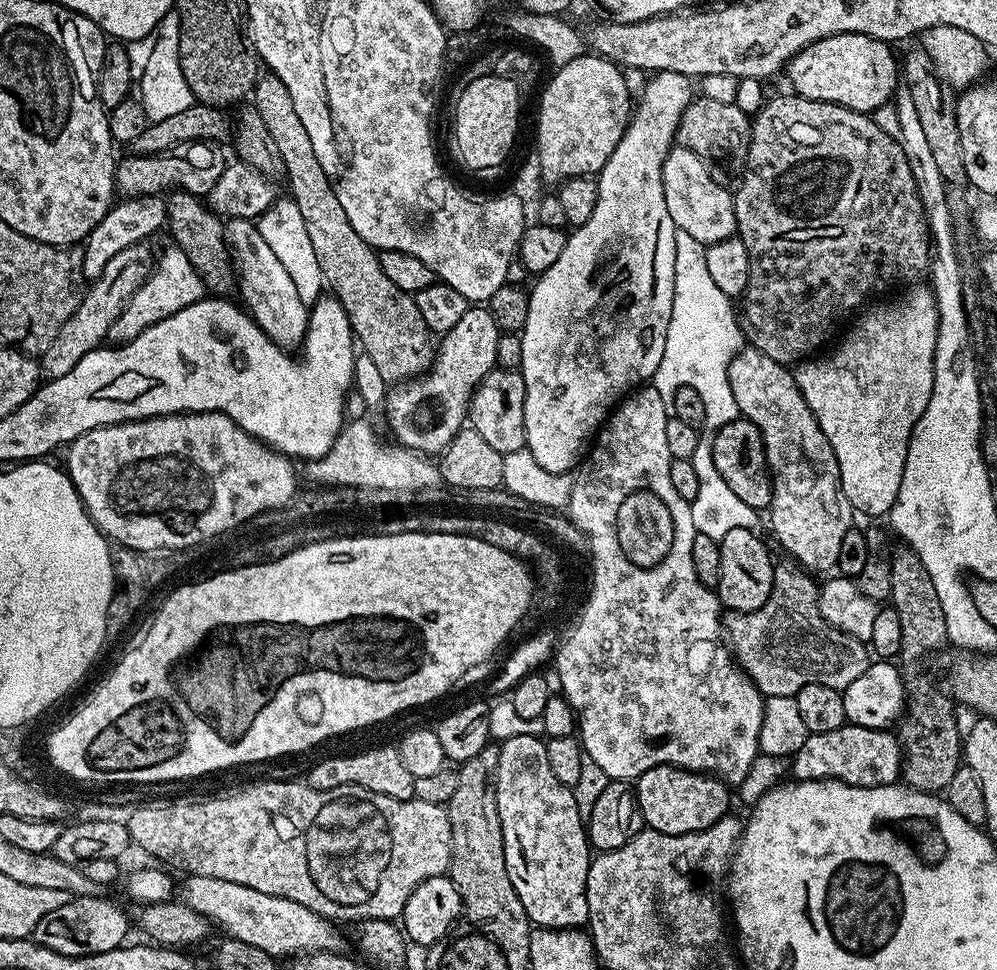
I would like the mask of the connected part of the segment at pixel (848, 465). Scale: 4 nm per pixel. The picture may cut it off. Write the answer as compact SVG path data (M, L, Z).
M912 286L905 296L872 308L848 333L829 356L817 355L794 368L796 385L806 398L806 406L814 414L826 442L838 458L838 474L842 490L857 513L884 516L891 513L902 486L902 470L906 466L908 443L922 410L930 402L934 390L934 346L938 338L938 310L931 287Z

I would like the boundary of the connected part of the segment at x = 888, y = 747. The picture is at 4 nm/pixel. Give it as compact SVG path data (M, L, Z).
M847 722L838 730L811 733L791 757L791 775L798 780L841 780L863 788L895 784L902 774L902 749L899 739L890 733Z

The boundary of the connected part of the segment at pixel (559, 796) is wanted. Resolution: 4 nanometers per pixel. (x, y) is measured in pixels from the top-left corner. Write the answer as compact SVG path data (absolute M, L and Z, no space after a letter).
M512 736L500 744L496 793L506 870L535 927L580 928L588 923L586 878L590 845L586 820L576 801L577 793L558 782L550 771L546 743L537 736Z

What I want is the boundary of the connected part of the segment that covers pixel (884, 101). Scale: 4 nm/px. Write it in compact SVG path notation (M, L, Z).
M843 32L822 38L814 42L789 60L786 65L788 80L793 84L795 95L805 96L811 100L825 100L831 104L841 104L855 112L872 114L877 108L887 105L898 91L898 56L891 52L883 40L873 40L866 34Z

